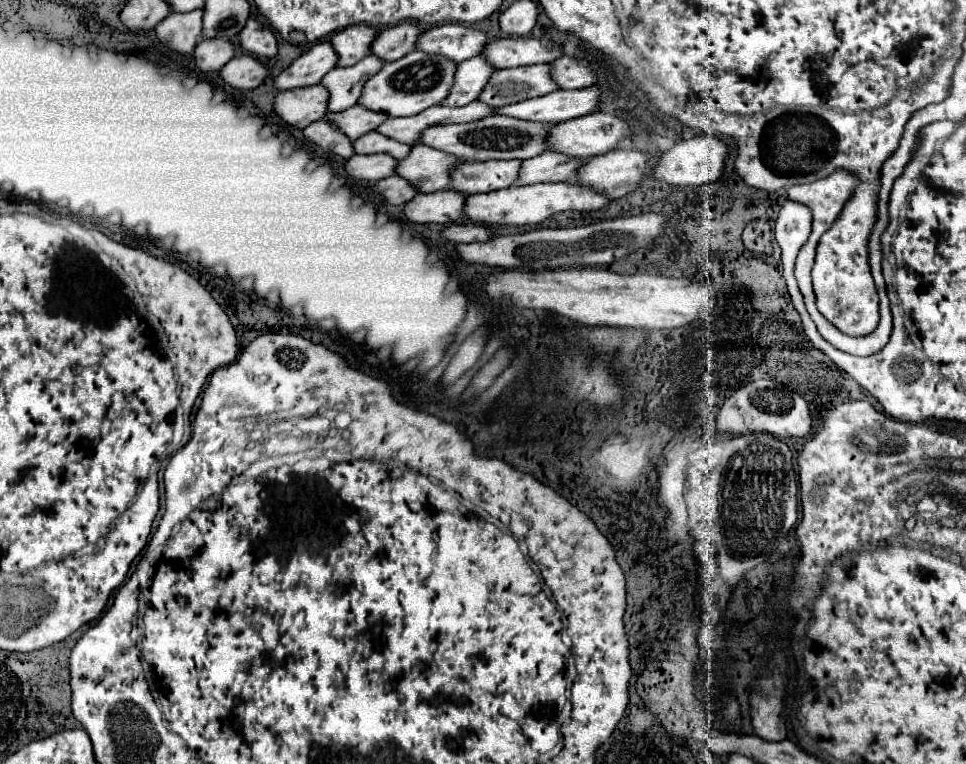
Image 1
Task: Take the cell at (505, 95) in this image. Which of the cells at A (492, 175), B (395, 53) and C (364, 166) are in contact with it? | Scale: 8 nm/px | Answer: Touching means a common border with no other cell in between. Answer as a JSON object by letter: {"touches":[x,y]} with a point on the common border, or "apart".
{"A":"apart","B":"apart","C":"apart"}

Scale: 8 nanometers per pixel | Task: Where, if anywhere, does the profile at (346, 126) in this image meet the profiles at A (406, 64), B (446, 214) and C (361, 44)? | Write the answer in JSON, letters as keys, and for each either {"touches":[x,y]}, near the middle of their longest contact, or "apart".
{"A":{"touches":[372,110]},"B":"apart","C":"apart"}

